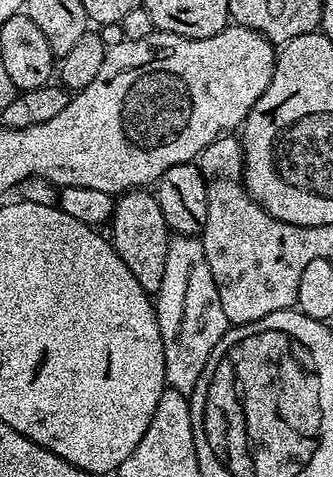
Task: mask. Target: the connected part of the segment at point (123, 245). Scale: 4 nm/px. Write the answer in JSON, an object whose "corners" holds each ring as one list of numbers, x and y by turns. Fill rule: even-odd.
{"corners":[[147,189,130,190,115,199,110,219,110,241,118,252,122,264,130,268,134,280,142,284,149,296,160,290,162,276,166,273,166,252,170,241,170,231,162,216,162,208,158,204,155,193]]}

